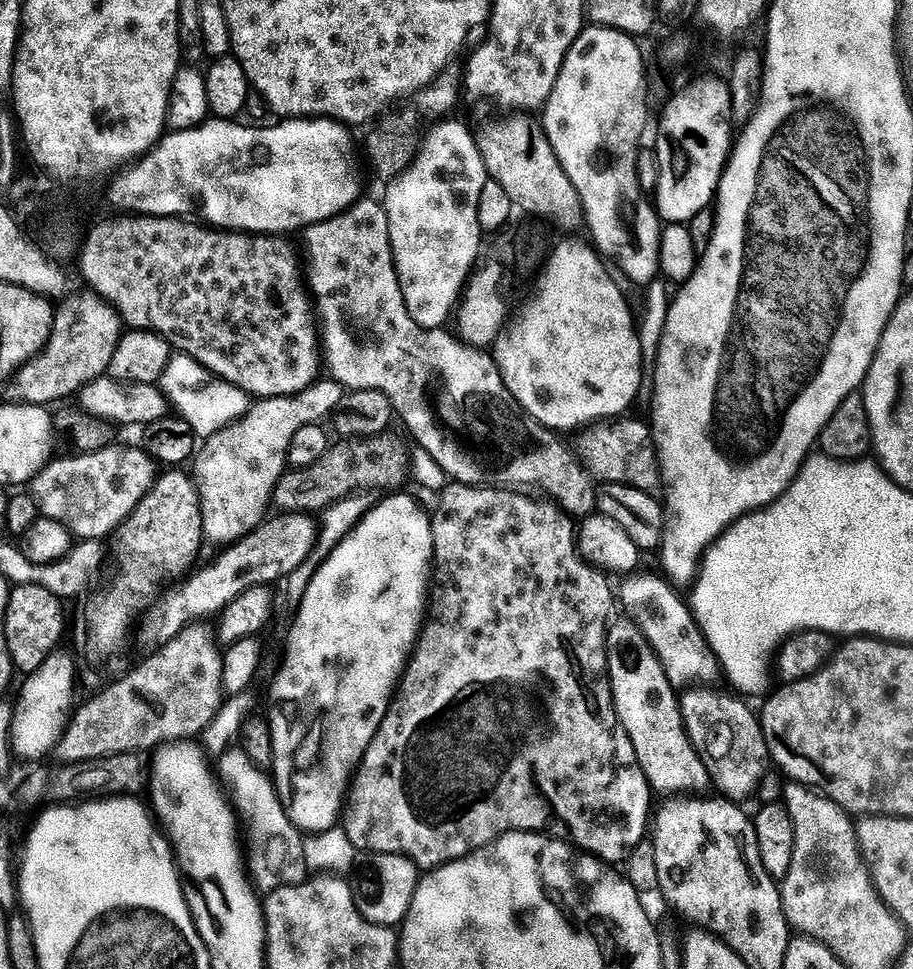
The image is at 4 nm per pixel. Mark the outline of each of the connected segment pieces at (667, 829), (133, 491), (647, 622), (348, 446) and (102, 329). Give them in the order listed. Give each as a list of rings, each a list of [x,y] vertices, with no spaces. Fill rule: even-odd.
[[[680,794],[680,795],[677,795],[675,798],[665,799],[668,801],[666,801],[665,804],[662,805],[661,808],[657,810],[657,812],[655,809],[654,819],[651,821],[651,824],[652,823],[653,824],[652,824],[652,837],[650,837],[650,843],[654,850],[654,861],[655,861],[655,865],[657,867],[657,872],[658,872],[659,895],[661,894],[664,895],[665,902],[668,903],[669,906],[672,907],[673,910],[676,911],[677,914],[680,915],[682,919],[686,920],[686,922],[689,925],[694,926],[695,923],[698,920],[700,920],[700,923],[697,924],[696,928],[710,934],[712,929],[716,928],[716,912],[720,912],[720,908],[716,908],[716,904],[764,904],[764,896],[772,896],[772,885],[777,883],[777,881],[775,880],[775,878],[772,877],[770,873],[768,873],[768,871],[766,870],[766,866],[762,866],[762,854],[758,854],[758,838],[756,837],[756,825],[750,819],[750,816],[747,816],[747,814],[744,813],[742,809],[740,809],[743,807],[737,806],[735,803],[733,803],[733,801],[726,800],[723,798],[715,798],[716,800],[694,800],[694,799],[698,799],[698,798],[693,798],[691,795],[688,795],[688,794]]]
[[[113,446],[101,452],[73,455],[73,460],[53,459],[35,481],[39,511],[49,520],[66,525],[69,516],[76,528],[73,537],[83,540],[101,540],[111,537],[125,524],[140,503],[147,498],[158,479],[158,465],[151,458],[144,460],[143,448]]]
[[[639,576],[625,579],[628,581],[624,584],[622,596],[634,608],[638,627],[662,662],[666,678],[670,678],[673,688],[677,690],[684,690],[689,686],[716,686],[722,680],[720,659],[713,654],[691,607],[685,601],[684,604],[680,601],[665,579]]]
[[[389,430],[374,436],[335,441],[312,466],[293,469],[281,476],[273,496],[275,505],[287,513],[314,514],[316,510],[325,511],[335,502],[361,493],[360,490],[384,490],[400,485],[404,474],[409,473],[412,456],[394,433]]]
[[[91,290],[85,292],[85,296],[69,295],[59,305],[61,308],[55,309],[54,331],[47,347],[15,377],[17,401],[52,406],[55,400],[75,397],[87,384],[107,373],[122,335],[122,317],[103,297]]]

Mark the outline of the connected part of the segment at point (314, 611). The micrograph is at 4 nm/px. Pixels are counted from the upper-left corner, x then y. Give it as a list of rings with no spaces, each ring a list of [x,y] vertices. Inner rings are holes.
[[[337,545],[336,549],[328,556],[328,559],[317,570],[313,580],[309,583],[308,592],[304,601],[300,604],[296,613],[296,621],[289,630],[288,649],[282,657],[282,667],[276,673],[272,684],[272,700],[276,703],[276,709],[270,712],[270,735],[272,734],[272,772],[276,792],[280,796],[282,806],[295,828],[304,834],[325,833],[337,827],[342,813],[346,807],[348,789],[352,783],[352,777],[356,775],[356,769],[360,767],[362,758],[382,722],[386,718],[388,707],[392,705],[392,697],[396,695],[400,687],[400,678],[404,675],[404,669],[416,647],[416,641],[420,639],[420,631],[412,632],[412,620],[424,623],[426,608],[416,608],[416,600],[427,601],[430,596],[430,580],[420,580],[420,584],[404,584],[404,580],[396,580],[396,588],[380,588],[380,596],[372,600],[372,568],[344,568],[344,548]]]

